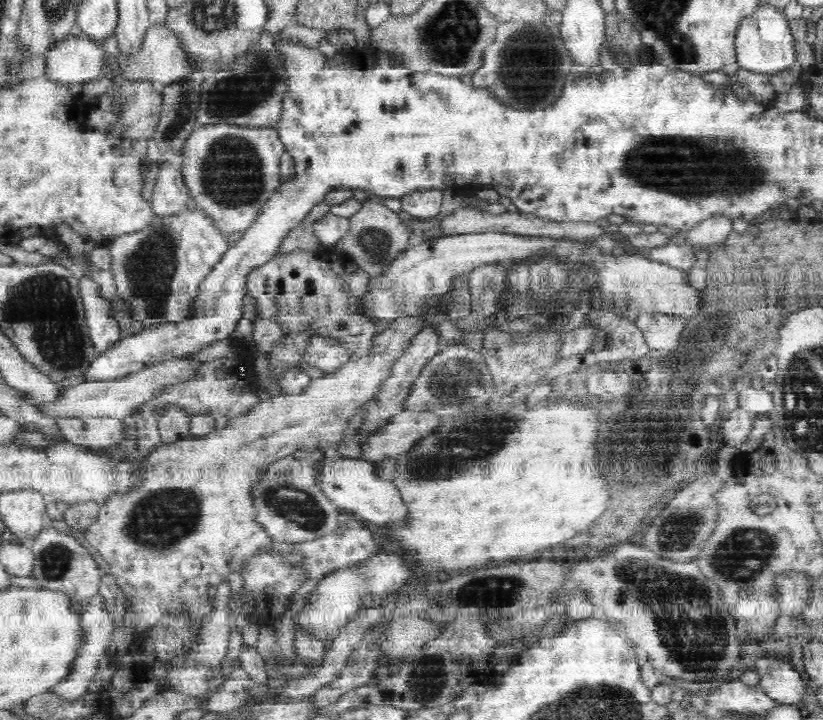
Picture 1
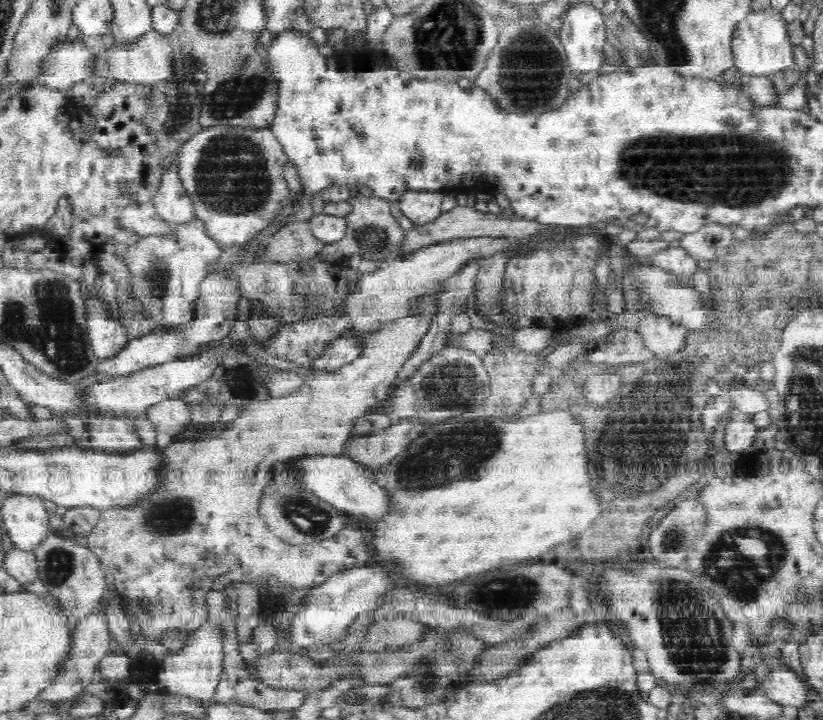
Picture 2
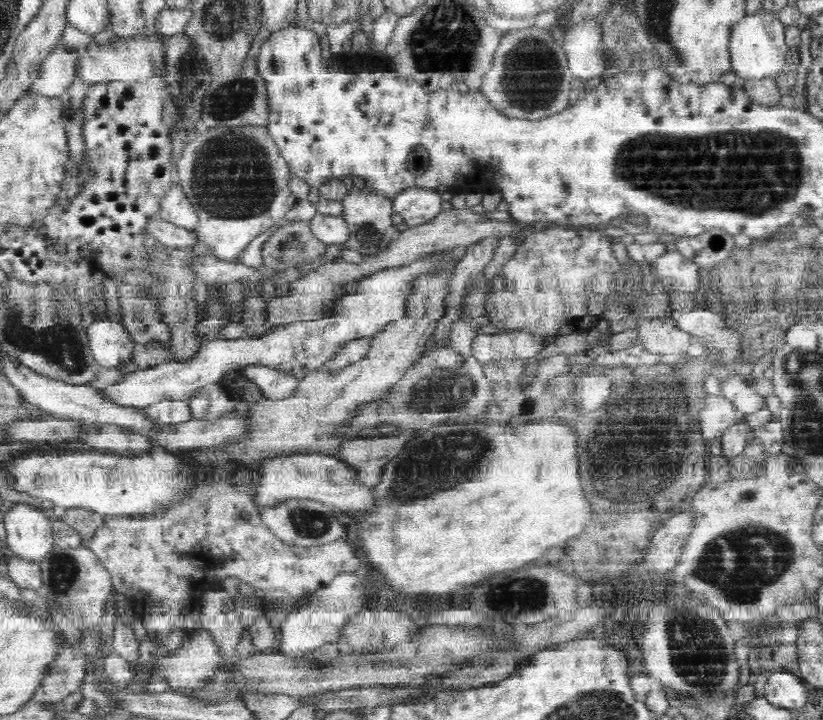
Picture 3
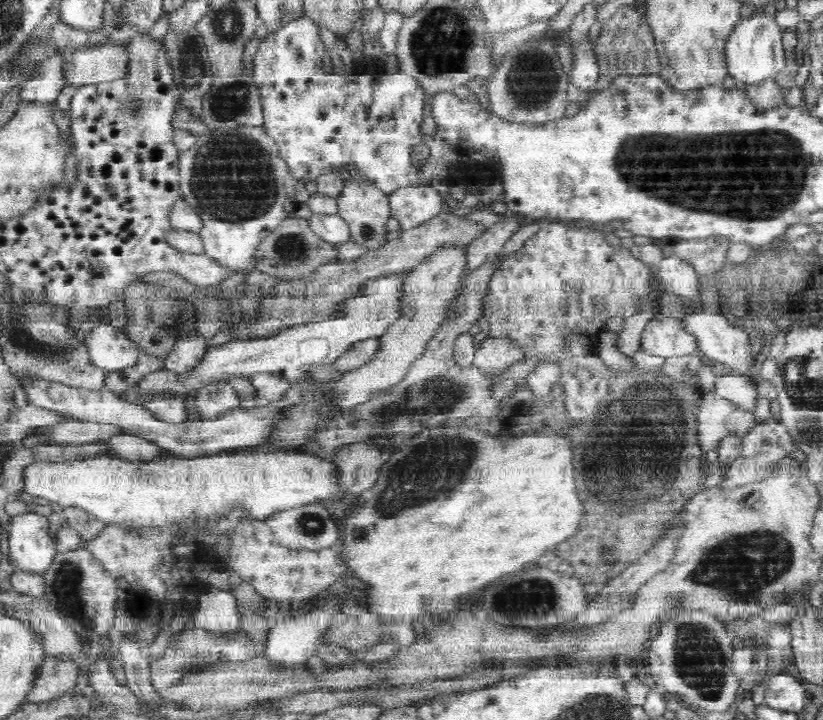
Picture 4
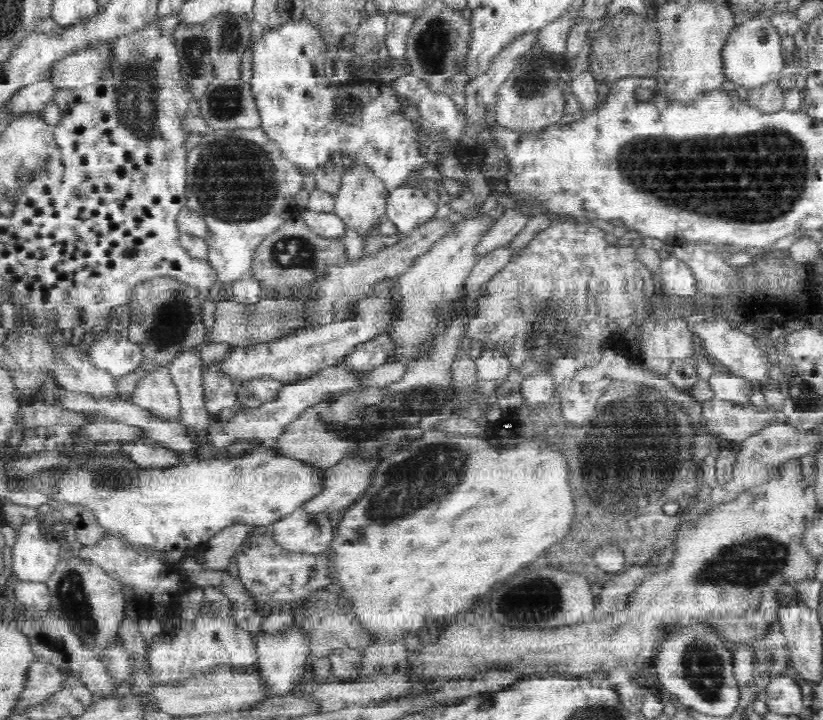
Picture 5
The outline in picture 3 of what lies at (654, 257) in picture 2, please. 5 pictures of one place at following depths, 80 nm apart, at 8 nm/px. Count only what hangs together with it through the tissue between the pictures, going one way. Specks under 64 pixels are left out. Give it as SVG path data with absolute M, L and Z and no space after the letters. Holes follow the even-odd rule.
M678 249L666 250L650 263L658 272L659 278L665 280L665 288L683 289L686 292L698 288L699 265L688 260ZM670 282L673 282L673 285L669 284Z

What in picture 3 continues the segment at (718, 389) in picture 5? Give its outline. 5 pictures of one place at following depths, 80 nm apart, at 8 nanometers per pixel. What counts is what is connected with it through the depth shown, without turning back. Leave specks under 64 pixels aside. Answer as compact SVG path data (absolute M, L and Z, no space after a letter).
M729 378L721 383L721 393L728 399L734 408L742 415L747 416L766 407L766 397L762 395L752 384Z

